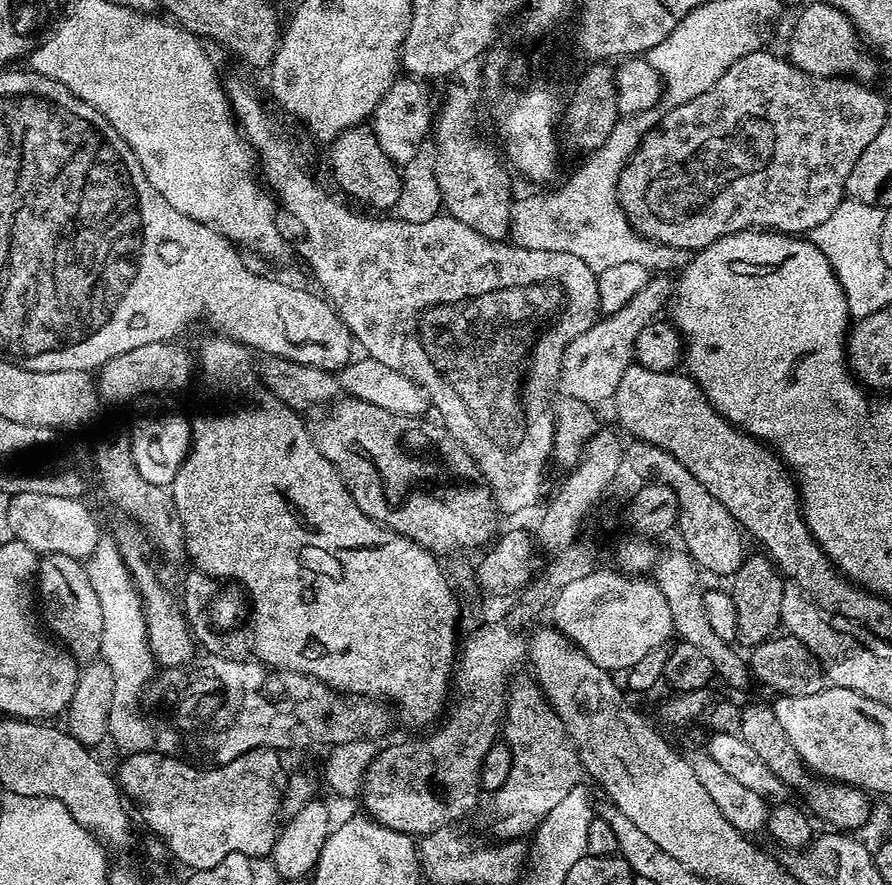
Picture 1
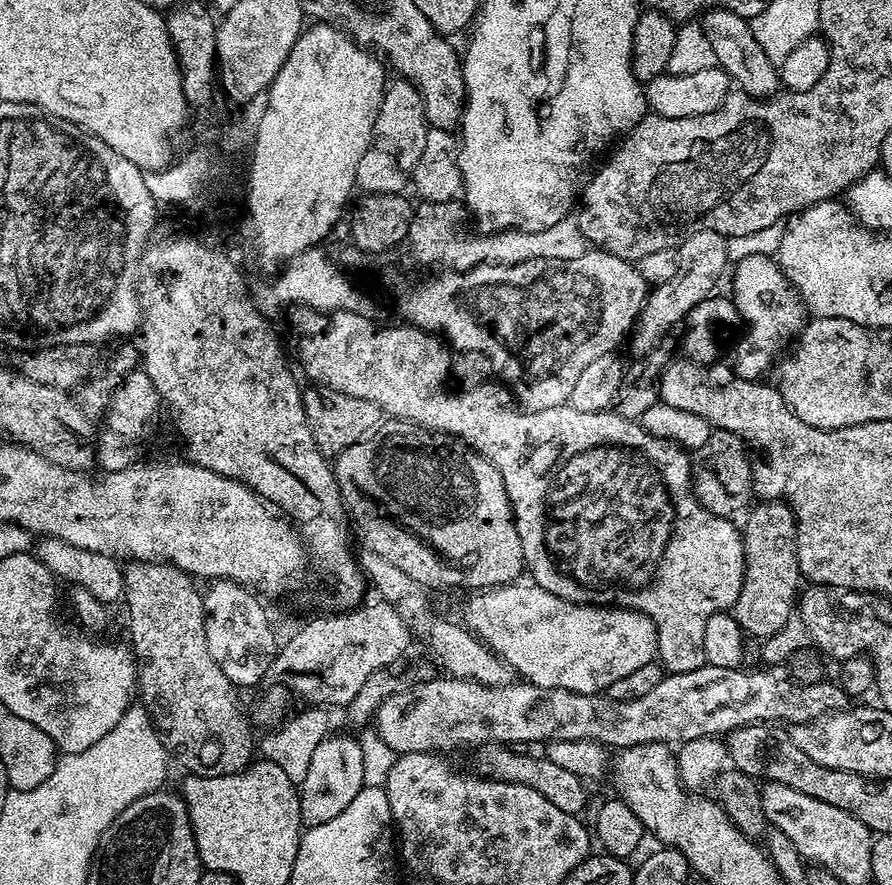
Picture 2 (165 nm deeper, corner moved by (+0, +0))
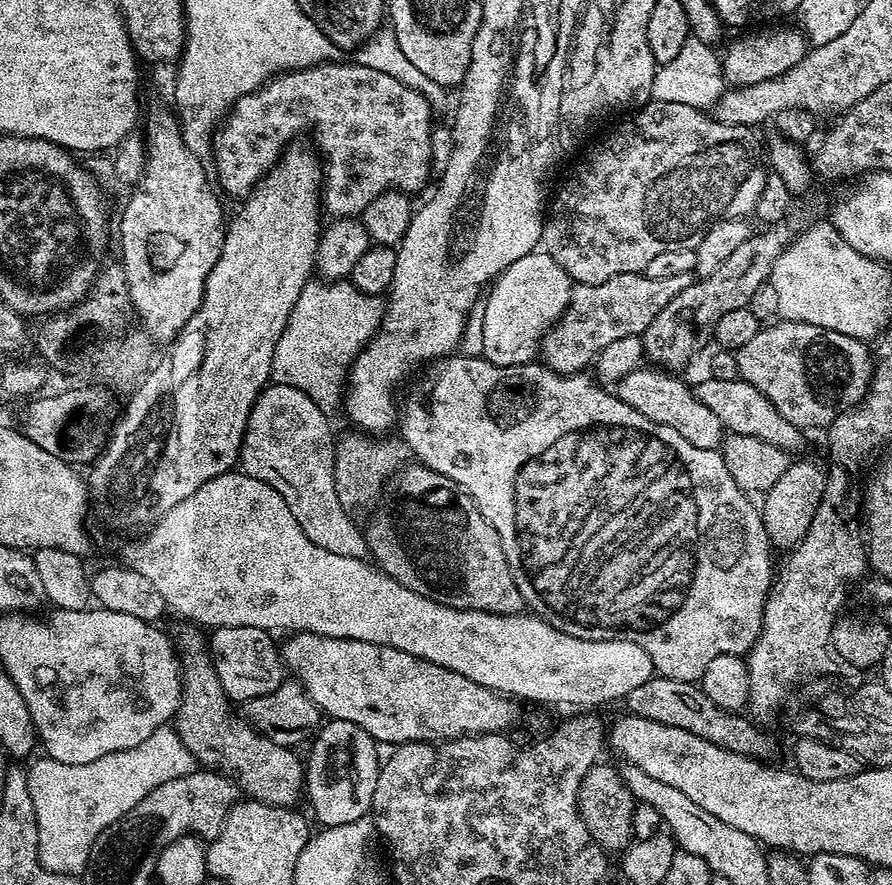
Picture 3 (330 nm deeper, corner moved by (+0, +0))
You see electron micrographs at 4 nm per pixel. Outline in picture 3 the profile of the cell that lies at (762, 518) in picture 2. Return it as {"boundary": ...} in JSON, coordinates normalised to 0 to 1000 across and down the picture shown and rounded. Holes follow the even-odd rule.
{"boundary":[[[897,520],[885,523],[883,529],[872,545],[855,559],[852,569],[855,594],[861,610],[871,620],[886,621],[896,615],[908,597],[916,574],[924,564],[927,534],[910,520]]]}

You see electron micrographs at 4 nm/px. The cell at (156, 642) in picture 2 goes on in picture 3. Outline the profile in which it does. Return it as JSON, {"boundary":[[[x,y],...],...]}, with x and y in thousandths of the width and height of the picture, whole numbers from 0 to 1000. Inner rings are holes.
{"boundary":[[[206,707],[202,715],[196,715],[195,731],[201,738],[202,757],[206,771],[206,781],[202,783],[202,799],[197,802],[195,821],[202,831],[202,836],[213,847],[213,852],[220,858],[225,869],[247,872],[263,884],[266,892],[277,903],[288,904],[303,911],[325,913],[335,910],[335,904],[343,895],[343,863],[340,858],[331,854],[328,846],[321,842],[309,842],[303,834],[295,831],[268,808],[260,809],[261,792],[249,780],[249,771],[238,751],[238,742],[231,736],[231,723],[223,719],[221,711],[215,707]]]}

